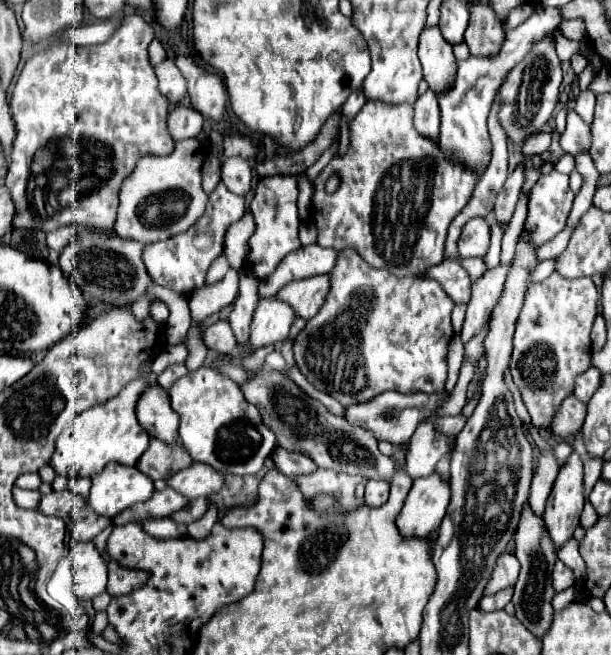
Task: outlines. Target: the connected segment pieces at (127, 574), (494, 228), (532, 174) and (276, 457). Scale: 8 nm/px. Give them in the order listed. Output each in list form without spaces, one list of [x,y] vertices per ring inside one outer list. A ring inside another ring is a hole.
[[[109,562],[109,582],[107,582],[107,592],[111,596],[121,596],[125,592],[131,592],[139,588],[145,582],[145,572],[133,572],[121,568],[117,562]]]
[[[491,224],[491,246],[489,252],[483,256],[483,262],[487,266],[487,270],[493,270],[499,264],[499,252],[501,252],[501,228],[497,224]]]
[[[539,166],[525,168],[525,182],[523,182],[523,188],[521,188],[521,192],[529,196],[529,194],[531,194],[531,188],[533,188],[533,184],[535,184],[539,178],[541,178],[541,168],[539,168]]]
[[[275,448],[275,452],[271,454],[271,462],[273,462],[275,470],[279,470],[285,476],[311,474],[317,470],[317,464],[313,464],[313,460],[309,460],[305,454],[289,452],[285,448]]]

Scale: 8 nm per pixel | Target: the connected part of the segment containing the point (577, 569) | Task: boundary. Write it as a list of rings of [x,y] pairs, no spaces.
[[[569,538],[569,542],[565,542],[565,546],[561,546],[559,560],[573,570],[577,580],[583,580],[583,576],[585,576],[585,562],[583,562],[583,558],[579,554],[575,538]]]

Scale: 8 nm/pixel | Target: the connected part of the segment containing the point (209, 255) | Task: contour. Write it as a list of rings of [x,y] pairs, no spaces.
[[[221,180],[217,188],[209,194],[209,204],[203,212],[203,218],[197,224],[193,224],[193,228],[189,228],[179,236],[171,236],[169,240],[149,244],[143,248],[143,260],[151,280],[157,282],[159,286],[171,288],[181,294],[191,294],[193,290],[201,288],[205,284],[207,268],[223,252],[223,236],[229,224],[239,220],[243,212],[245,212],[245,200],[241,196],[231,194]]]

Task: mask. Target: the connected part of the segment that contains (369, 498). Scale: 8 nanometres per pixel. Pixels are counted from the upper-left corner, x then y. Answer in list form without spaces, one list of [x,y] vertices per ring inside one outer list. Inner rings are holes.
[[[369,480],[365,484],[365,504],[367,506],[379,508],[379,504],[385,504],[387,498],[389,498],[389,482]]]

